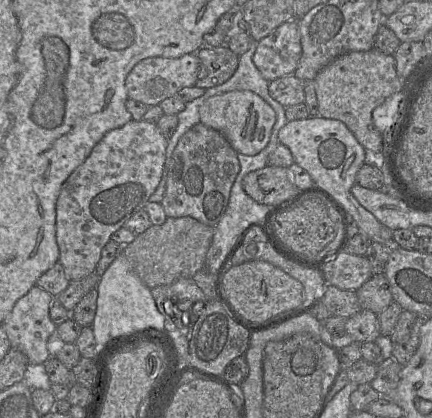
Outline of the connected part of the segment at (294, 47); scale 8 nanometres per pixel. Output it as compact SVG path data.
M298 19L277 27L256 43L253 63L269 82L293 75L302 55Z

